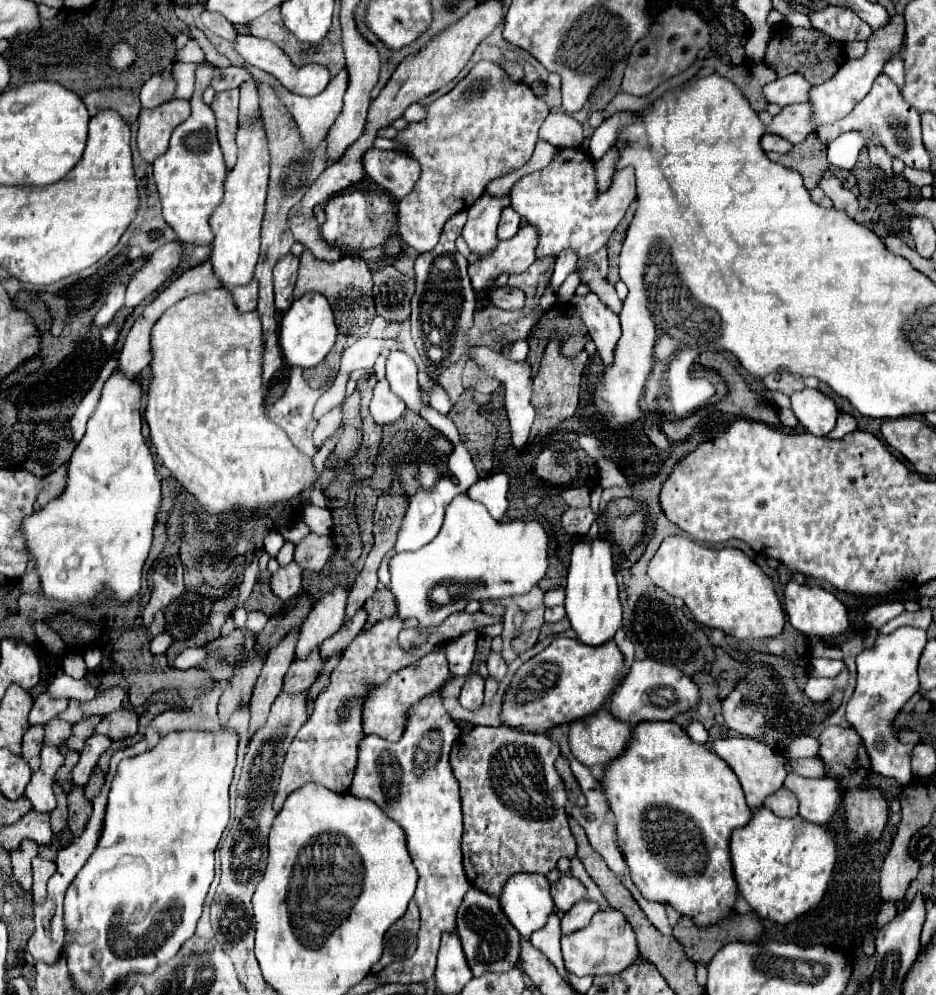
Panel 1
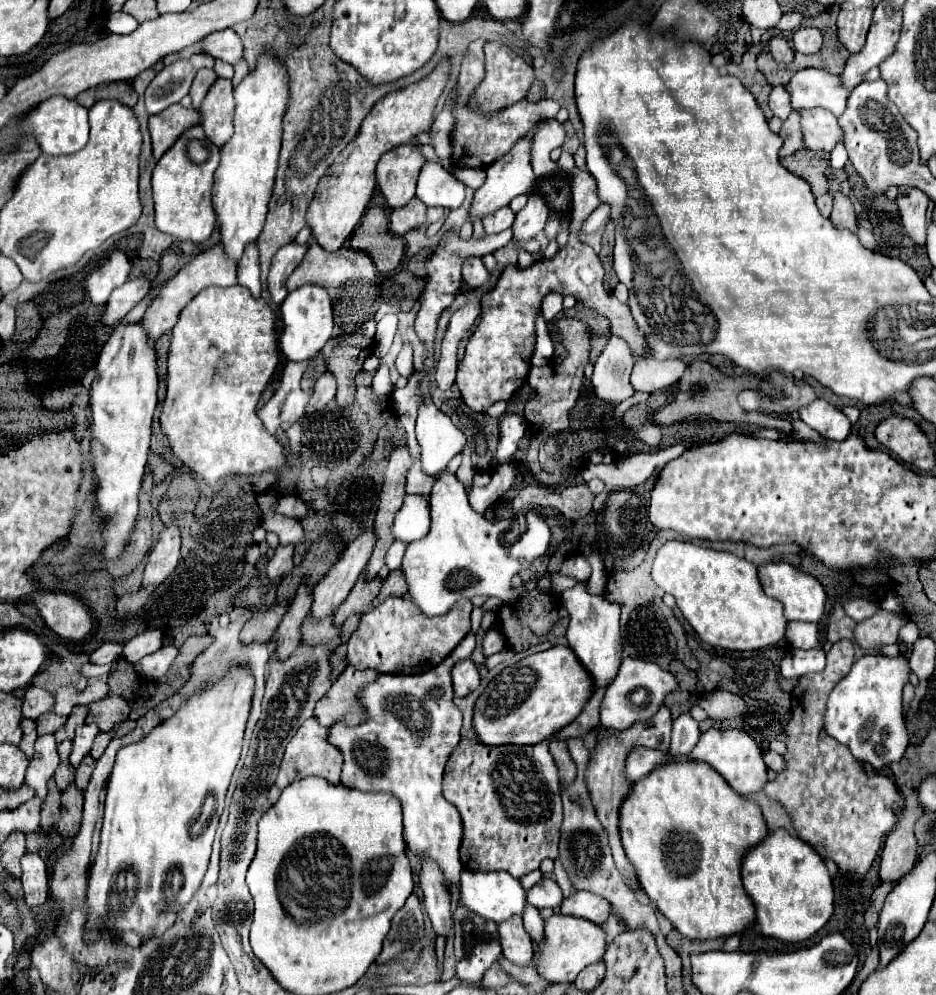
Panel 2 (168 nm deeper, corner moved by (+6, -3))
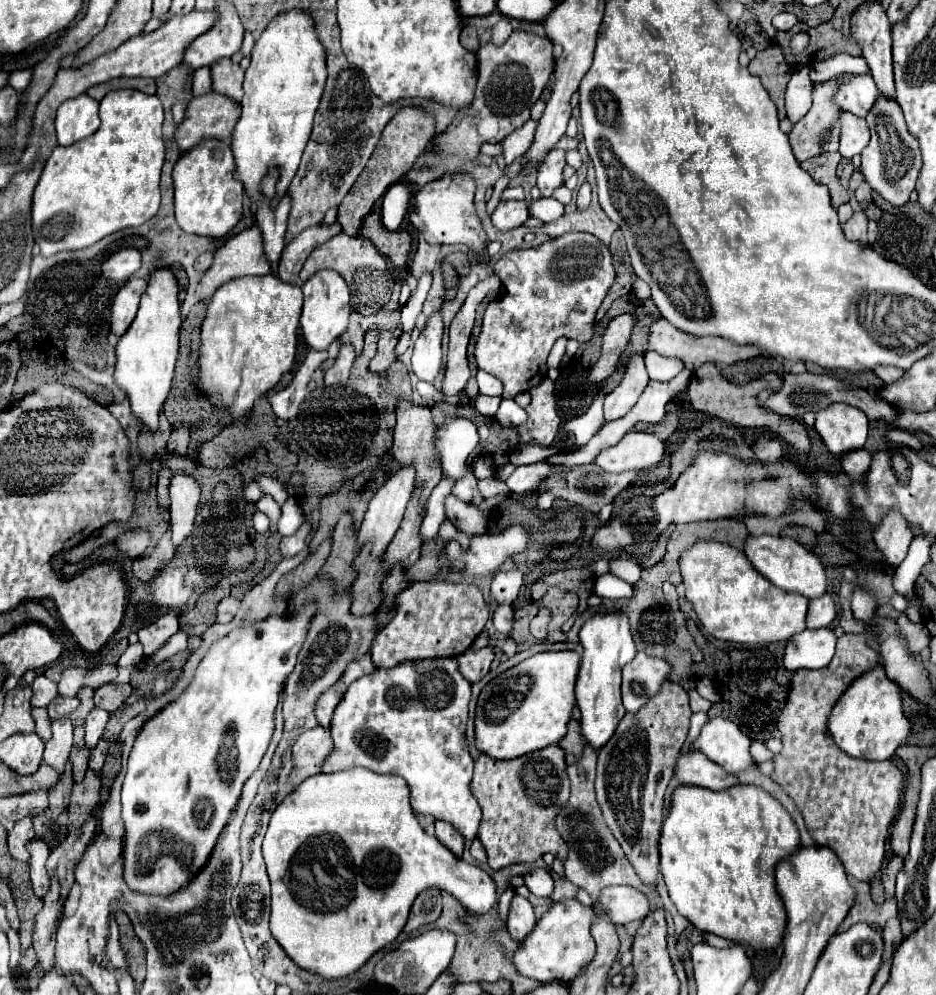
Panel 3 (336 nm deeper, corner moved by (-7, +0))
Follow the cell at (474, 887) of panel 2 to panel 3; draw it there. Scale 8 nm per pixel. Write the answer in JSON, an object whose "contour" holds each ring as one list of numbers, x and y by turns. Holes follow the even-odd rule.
{"contour":[[347,769,347,771,337,771,337,773,319,773,319,775,311,775,309,779,305,779,293,793,289,793,273,811,271,821,269,821,269,829,265,833,263,839,263,857,265,857,265,865,267,865,267,875,271,879,271,935,273,939,283,947,283,951,293,959,295,965,299,965,301,969,325,977,325,979,345,979,351,977,353,973,357,973,379,949,391,945,397,935,403,931,409,909,415,901,415,897,429,887,441,889,441,891,449,891,471,917,481,917,487,911,491,911,499,899,497,893,497,883,495,879,485,873,481,867,469,865,463,859,453,859,453,853,445,847,441,847,441,843,437,843,435,837,427,835,417,817,413,815,413,809,409,805,409,785,405,783,405,779,395,777,395,775,377,775,373,771,365,771,365,769]]}

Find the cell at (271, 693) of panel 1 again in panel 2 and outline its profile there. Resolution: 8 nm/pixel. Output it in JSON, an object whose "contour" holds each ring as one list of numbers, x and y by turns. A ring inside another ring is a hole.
{"contour":[[306,580,302,582,302,586,298,588,288,612,284,614,278,630,274,632,274,640,278,642,276,652,280,654,280,658,288,658,300,644,300,628,304,618,310,612,310,604,312,604,312,592,308,590]]}

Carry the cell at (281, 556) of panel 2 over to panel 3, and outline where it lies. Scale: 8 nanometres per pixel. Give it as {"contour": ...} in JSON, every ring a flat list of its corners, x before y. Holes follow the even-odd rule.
{"contour":[[303,523,295,535,291,535,289,539,281,539,281,555,285,559,289,557,295,557,297,553,301,553,305,547,307,547,307,535,311,531,311,525,309,523]]}

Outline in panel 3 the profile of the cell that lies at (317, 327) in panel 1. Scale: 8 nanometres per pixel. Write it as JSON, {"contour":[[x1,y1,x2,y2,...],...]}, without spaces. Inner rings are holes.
{"contour":[[319,271,303,285,303,313,301,313,301,331,305,343,315,351,325,351,331,341,341,337,349,325,351,303,349,303,349,287,345,279,335,271]]}

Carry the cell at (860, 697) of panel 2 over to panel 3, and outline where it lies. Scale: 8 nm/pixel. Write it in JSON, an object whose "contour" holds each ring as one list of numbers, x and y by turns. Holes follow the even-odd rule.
{"contour":[[881,663,859,675,857,681,853,681,839,697,829,717,829,733,833,735,835,743,851,757,873,761,891,759,897,747,907,743,911,721,903,713,901,687,887,677,887,671]]}

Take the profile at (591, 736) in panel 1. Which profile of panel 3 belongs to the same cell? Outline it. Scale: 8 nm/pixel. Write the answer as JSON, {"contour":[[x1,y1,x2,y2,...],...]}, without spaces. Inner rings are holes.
{"contour":[[681,751,673,769,673,775,677,775,677,779,685,785,699,785,699,787,707,787,713,791,737,785,739,779,735,775,727,773,727,783,725,783,725,771,709,761,701,751]]}

